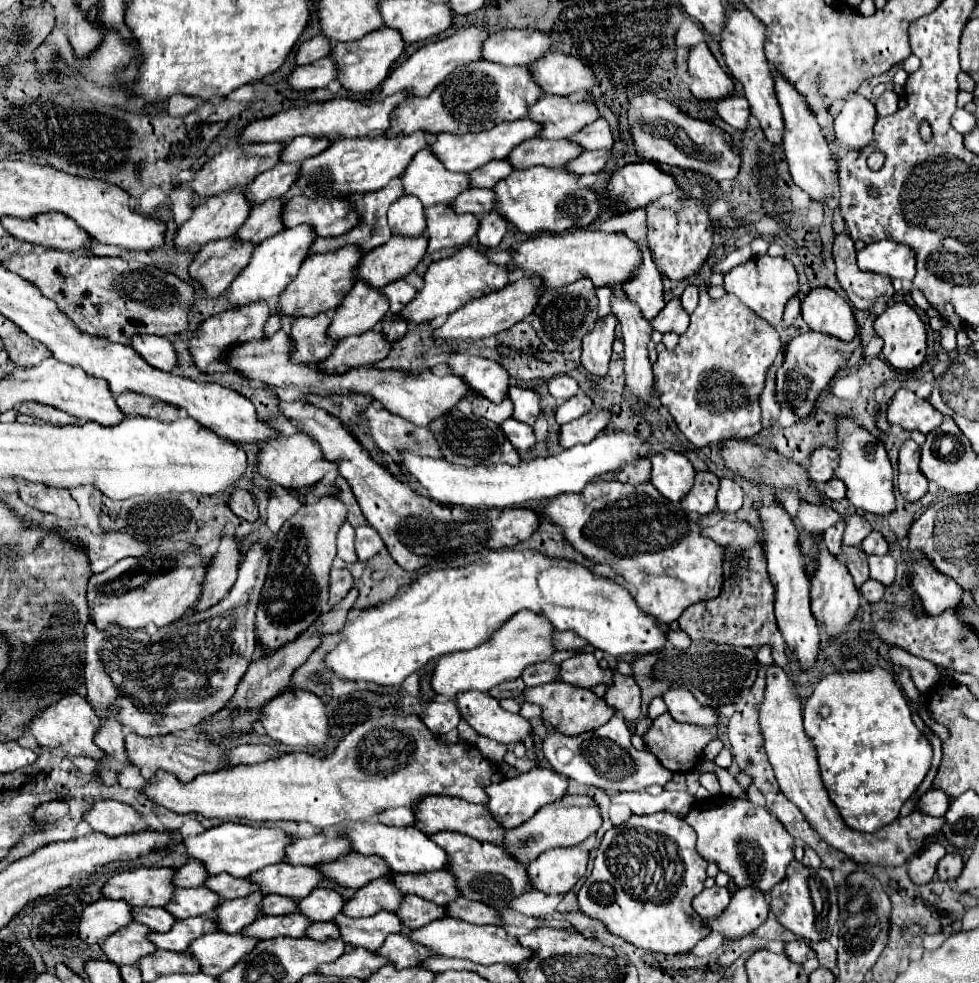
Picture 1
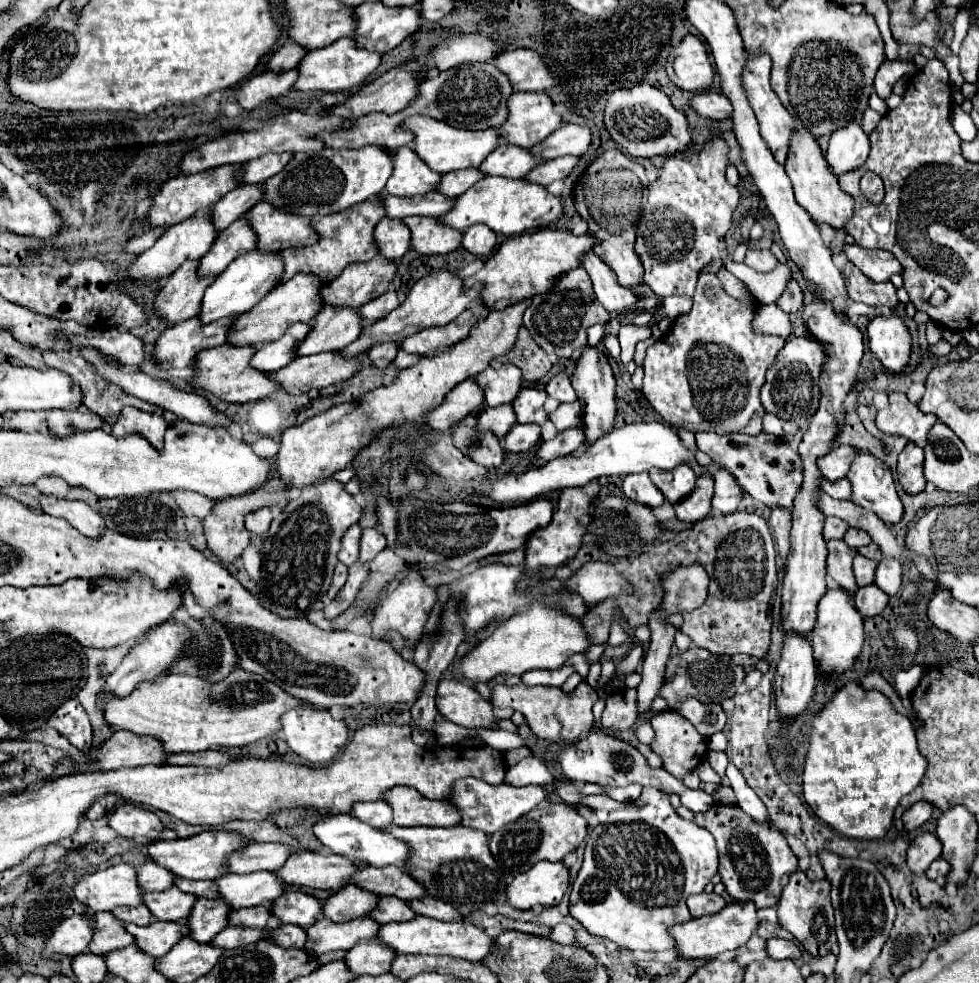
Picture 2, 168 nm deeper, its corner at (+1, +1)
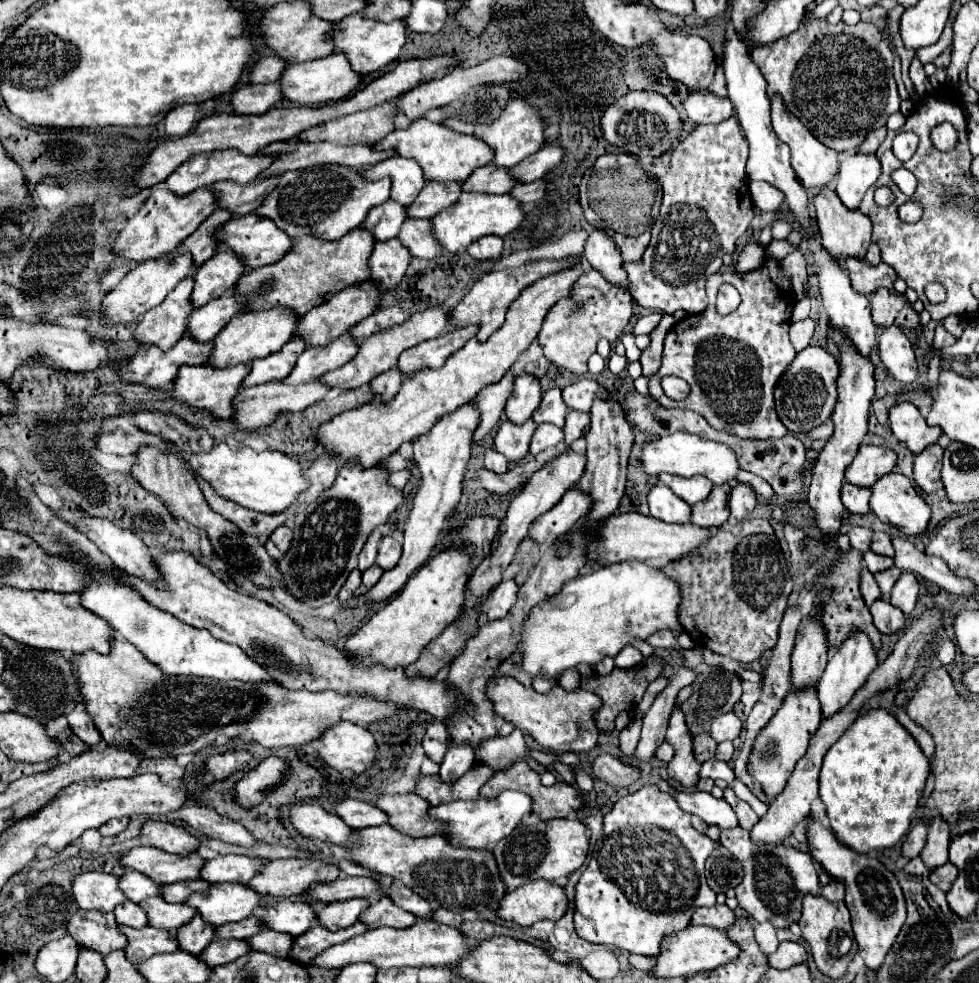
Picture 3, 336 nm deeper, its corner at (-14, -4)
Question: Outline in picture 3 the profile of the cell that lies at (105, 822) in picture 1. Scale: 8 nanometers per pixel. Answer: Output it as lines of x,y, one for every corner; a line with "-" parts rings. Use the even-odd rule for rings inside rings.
146,820
142,826
142,836
150,838
150,846
156,846
172,854
188,854
198,848
196,836
192,836
182,826
162,820

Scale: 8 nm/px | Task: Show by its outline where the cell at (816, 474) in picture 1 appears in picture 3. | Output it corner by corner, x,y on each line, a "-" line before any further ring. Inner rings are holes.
860,446
854,462
846,468
846,480
856,486
872,486
896,464
896,454
884,446

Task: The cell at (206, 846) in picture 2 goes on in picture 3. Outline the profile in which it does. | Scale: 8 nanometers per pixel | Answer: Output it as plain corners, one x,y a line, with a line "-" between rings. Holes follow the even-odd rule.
138,846
122,856
122,864
126,868
144,872
146,876
152,876
152,880
160,880
162,884
172,884
172,882
180,882
180,880
200,880
200,870
202,870
204,862
206,860
198,852
190,852
184,856
184,854
170,854
170,852
164,852
154,846

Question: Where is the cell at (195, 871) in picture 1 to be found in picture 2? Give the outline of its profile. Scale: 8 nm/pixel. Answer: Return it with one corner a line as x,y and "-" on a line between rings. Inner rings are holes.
147,861
137,871
137,883
141,883
141,891
165,891
173,887
173,873
165,871
163,867
157,867
153,861

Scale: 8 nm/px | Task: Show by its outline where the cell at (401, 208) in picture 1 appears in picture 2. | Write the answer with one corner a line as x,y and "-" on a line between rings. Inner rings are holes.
383,217
373,233
375,245
379,249
379,255
387,261
399,261
403,253
411,247
409,229
403,225
401,219
387,219

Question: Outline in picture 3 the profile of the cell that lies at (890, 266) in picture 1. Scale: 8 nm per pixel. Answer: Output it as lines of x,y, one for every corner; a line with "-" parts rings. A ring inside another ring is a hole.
850,256
846,262
844,262
844,268
846,272
850,274
850,280
852,280
852,286
856,286
856,290
860,294
872,294
876,288
884,286
884,288
892,288
898,274
896,270
892,270
888,264
880,262
876,266
872,266
868,260
864,258
856,258
856,256

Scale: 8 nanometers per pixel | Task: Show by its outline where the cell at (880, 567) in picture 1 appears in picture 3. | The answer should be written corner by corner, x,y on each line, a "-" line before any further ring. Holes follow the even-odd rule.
902,572
902,576
898,578
898,582
892,588
890,602
894,606
898,606
902,612
906,612
906,616
908,616
912,612
916,600
918,600
918,580
912,572

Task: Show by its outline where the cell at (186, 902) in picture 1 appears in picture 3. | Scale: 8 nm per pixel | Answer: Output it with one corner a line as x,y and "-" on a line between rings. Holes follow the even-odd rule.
160,896
142,900
140,906
148,912
148,924
154,928
168,928
178,930
180,926
188,924
188,920
194,918
196,908
190,908
188,904
170,904

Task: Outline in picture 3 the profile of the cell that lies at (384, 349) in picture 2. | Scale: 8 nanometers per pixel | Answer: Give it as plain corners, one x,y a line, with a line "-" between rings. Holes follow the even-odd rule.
392,368
392,370
388,370
388,372
382,372
380,376
376,376
376,378
370,382
372,392
374,392
376,396
380,396
382,400
390,400
392,394
398,392
400,384
402,384
402,372
400,372
398,368

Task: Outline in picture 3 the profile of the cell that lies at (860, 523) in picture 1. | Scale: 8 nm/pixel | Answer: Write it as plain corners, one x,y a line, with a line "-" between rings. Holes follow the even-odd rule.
874,532
872,542
870,542
870,550
876,554
884,554
884,556
894,556
894,548
890,542
890,536
886,532

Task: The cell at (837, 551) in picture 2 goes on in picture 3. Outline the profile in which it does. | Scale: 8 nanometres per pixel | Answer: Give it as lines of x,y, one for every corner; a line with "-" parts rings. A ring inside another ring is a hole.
862,568
862,572
860,572
860,592
862,592
866,606
870,606
874,600
880,598
880,588
868,568

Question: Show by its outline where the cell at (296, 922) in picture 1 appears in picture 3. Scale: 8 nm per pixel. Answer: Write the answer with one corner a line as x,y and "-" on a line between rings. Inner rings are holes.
216,938
202,954
200,954
200,960
204,960
206,964
212,964
212,966
220,966
220,964
228,964
228,962
234,962
236,958
248,954
252,948
246,940
222,940
222,938

